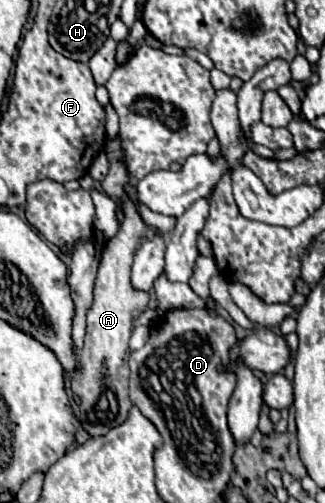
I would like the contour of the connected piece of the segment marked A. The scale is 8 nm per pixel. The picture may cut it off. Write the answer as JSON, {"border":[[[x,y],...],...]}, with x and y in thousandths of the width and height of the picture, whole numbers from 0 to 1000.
{"border":[[[363,272],[332,276],[320,296],[338,336],[314,360],[314,384],[351,400],[375,400],[375,427],[382,435],[363,447],[363,463],[326,479],[302,547],[289,563],[289,598],[265,622],[265,666],[258,690],[246,702],[246,734],[222,746],[222,777],[246,785],[246,837],[252,849],[277,865],[320,865],[338,849],[357,849],[388,833],[394,813],[406,809],[394,785],[394,714],[400,714],[400,662],[412,654],[412,638],[437,618],[455,614],[462,586],[449,579],[425,579],[400,563],[400,531],[412,499],[443,467],[443,439],[425,423],[425,404],[388,388],[388,368],[400,364],[400,348],[388,340],[382,300]]]}

